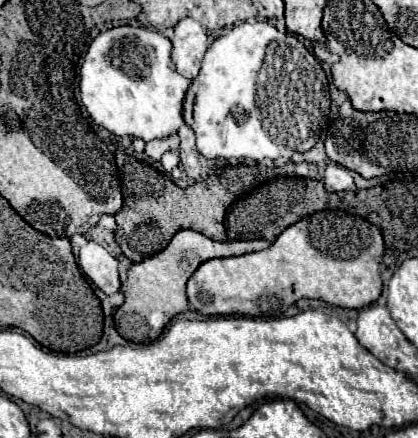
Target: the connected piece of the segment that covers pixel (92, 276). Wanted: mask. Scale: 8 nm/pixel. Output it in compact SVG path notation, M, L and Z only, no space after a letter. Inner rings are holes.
M87 242L79 250L79 268L105 294L119 292L118 260L97 242Z

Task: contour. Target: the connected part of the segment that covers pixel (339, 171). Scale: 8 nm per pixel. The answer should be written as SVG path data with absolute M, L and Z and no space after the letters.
M329 162L325 170L325 190L327 192L349 192L355 190L355 182L349 174L349 170L341 164Z

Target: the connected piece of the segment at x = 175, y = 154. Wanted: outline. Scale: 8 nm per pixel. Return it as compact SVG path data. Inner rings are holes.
M178 151L166 152L160 160L160 163L167 173L170 173L180 163L180 156Z

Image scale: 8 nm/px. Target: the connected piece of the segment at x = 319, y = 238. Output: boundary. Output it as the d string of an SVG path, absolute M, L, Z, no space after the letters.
M323 210L289 226L289 230L283 230L267 250L203 262L187 282L187 298L191 308L201 312L203 316L241 314L275 318L301 298L317 298L327 304L359 310L377 302L381 294L379 260L383 256L383 250L385 244L377 226L373 226L365 218L351 216L341 210Z

